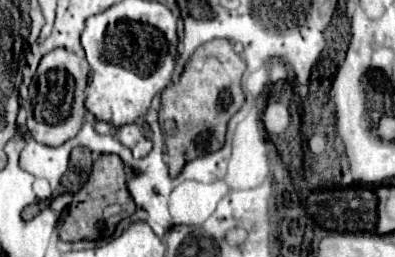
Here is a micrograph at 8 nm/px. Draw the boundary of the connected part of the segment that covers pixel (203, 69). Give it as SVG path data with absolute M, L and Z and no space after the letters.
M215 39L201 45L185 65L179 83L169 85L163 91L159 123L165 135L171 177L183 169L185 161L223 147L227 121L241 109L245 101L241 91L243 71L245 61L235 53L233 45L227 39Z

